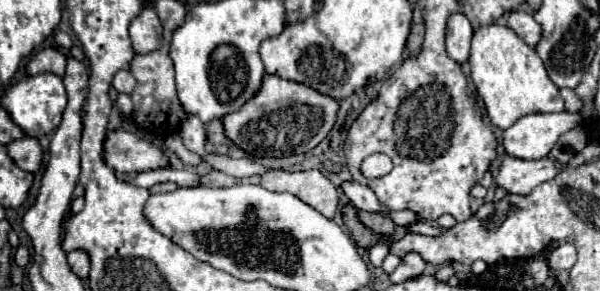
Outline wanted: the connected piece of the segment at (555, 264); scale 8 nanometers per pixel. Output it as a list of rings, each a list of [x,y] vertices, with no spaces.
[[[561,244],[549,254],[549,268],[553,270],[569,270],[575,264],[575,246]]]

